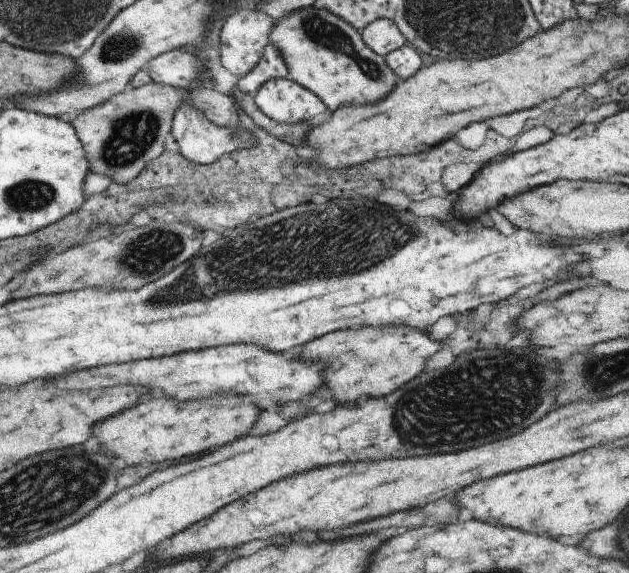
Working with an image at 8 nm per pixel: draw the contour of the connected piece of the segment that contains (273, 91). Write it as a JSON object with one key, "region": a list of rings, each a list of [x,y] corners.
{"region":[[[287,77],[266,81],[252,96],[259,111],[277,123],[305,122],[326,109],[314,93]]]}

